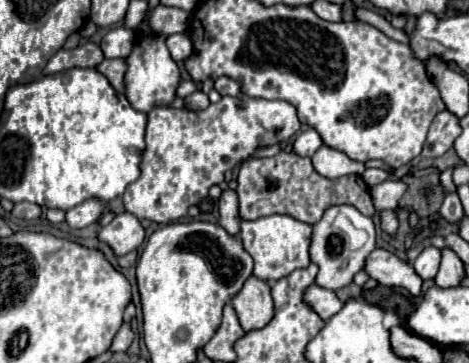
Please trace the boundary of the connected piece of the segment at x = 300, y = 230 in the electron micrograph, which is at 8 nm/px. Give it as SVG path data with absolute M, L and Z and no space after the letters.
M269 215L259 217L257 221L241 221L239 229L243 247L255 261L253 275L263 281L277 281L289 275L293 269L303 269L305 265L309 265L311 233L313 227L309 223L301 223L289 215Z

